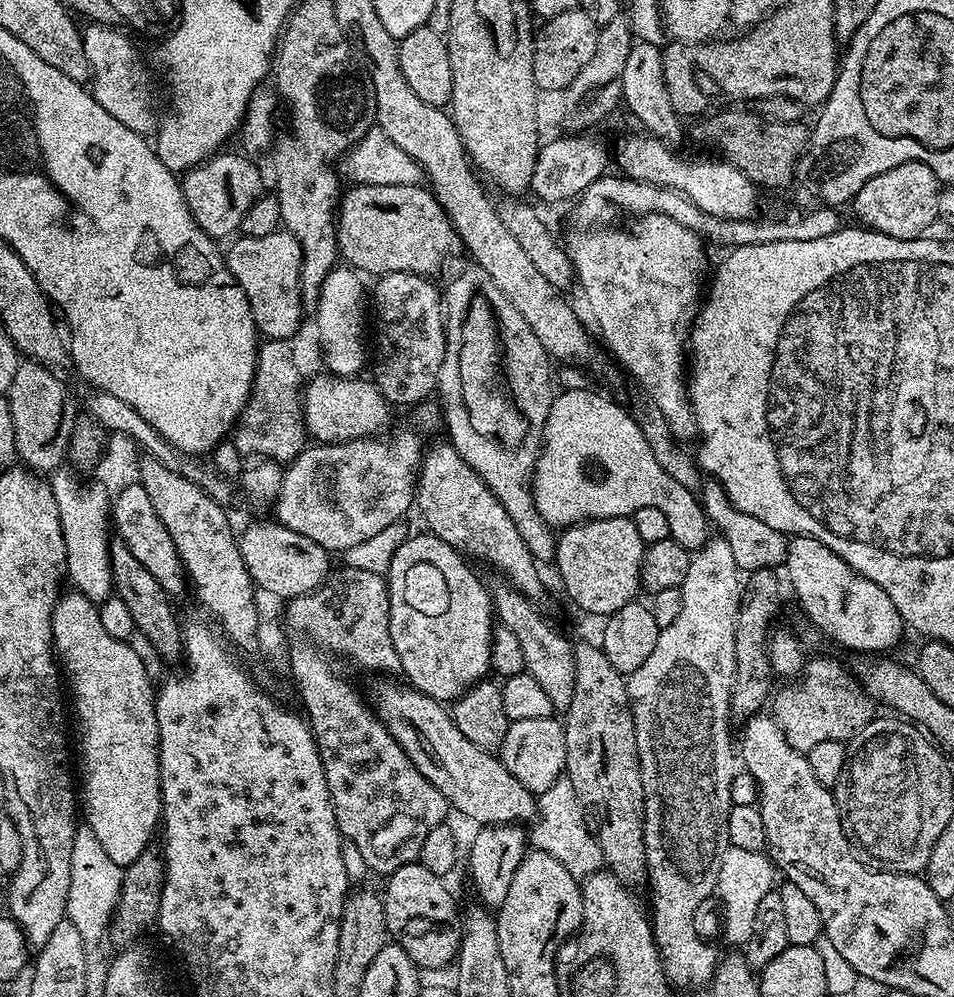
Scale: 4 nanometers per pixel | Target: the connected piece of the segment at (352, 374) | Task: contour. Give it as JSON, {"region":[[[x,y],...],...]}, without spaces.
{"region":[[[338,266],[322,284],[322,294],[318,310],[314,314],[316,332],[320,335],[320,348],[324,351],[324,364],[334,376],[356,378],[364,368],[364,359],[369,359],[370,352],[364,349],[364,331],[369,331],[370,324],[364,319],[370,316],[370,300],[364,297],[364,284],[351,267]]]}

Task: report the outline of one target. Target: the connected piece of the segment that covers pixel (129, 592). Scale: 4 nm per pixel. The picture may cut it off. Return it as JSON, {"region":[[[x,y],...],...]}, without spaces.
{"region":[[[119,538],[109,541],[110,560],[112,570],[112,583],[115,595],[122,598],[129,607],[130,616],[134,618],[137,632],[146,634],[146,638],[153,643],[158,654],[166,662],[176,661],[183,655],[183,627],[178,622],[176,614],[170,603],[171,599],[167,592],[162,590],[159,582],[155,581],[154,574],[146,570],[146,566],[134,557],[130,548]]]}

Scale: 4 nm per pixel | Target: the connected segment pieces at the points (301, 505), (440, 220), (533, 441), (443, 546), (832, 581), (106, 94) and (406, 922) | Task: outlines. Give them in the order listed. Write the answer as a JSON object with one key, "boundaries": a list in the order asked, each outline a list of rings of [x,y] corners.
{"boundaries":[[[[400,428],[397,432],[391,432],[387,433],[387,436],[389,435],[388,440],[380,440],[384,438],[361,438],[347,440],[345,444],[313,443],[311,446],[305,447],[304,451],[298,453],[295,460],[291,461],[290,467],[284,473],[284,481],[274,505],[274,511],[276,511],[276,516],[274,515],[275,523],[294,530],[294,534],[302,534],[306,538],[310,538],[310,542],[318,542],[318,546],[322,546],[330,554],[342,554],[346,550],[350,550],[350,546],[358,546],[361,542],[367,542],[368,539],[374,538],[374,534],[386,530],[386,526],[401,523],[405,519],[404,515],[410,510],[413,511],[414,508],[416,478],[420,475],[420,464],[424,461],[426,443],[424,444],[423,438],[412,428]]],[[[356,184],[352,186],[349,192],[347,189],[347,191],[341,195],[336,218],[336,233],[338,234],[340,254],[343,263],[351,266],[357,273],[365,274],[364,272],[369,272],[372,278],[379,278],[386,274],[394,274],[395,272],[413,272],[419,276],[432,278],[435,277],[435,272],[439,270],[440,263],[442,263],[447,256],[454,255],[456,251],[459,253],[462,248],[458,234],[454,230],[454,226],[450,222],[446,210],[442,210],[442,206],[436,201],[434,193],[420,184],[415,184],[414,186],[374,186],[373,184]]],[[[468,266],[465,272],[458,273],[449,282],[448,289],[445,287],[442,292],[442,307],[444,309],[446,354],[444,355],[442,370],[440,371],[438,397],[440,396],[440,404],[444,407],[442,424],[444,420],[445,426],[448,427],[447,439],[456,447],[460,457],[484,479],[484,484],[496,495],[498,502],[502,502],[502,506],[506,510],[506,514],[510,514],[514,526],[518,526],[518,534],[522,534],[522,542],[526,542],[526,550],[530,550],[537,561],[551,561],[556,554],[557,537],[554,535],[553,529],[549,528],[541,520],[539,514],[536,513],[536,503],[534,502],[534,494],[532,493],[532,478],[536,471],[536,457],[539,456],[542,447],[544,419],[548,417],[548,411],[552,405],[554,395],[552,376],[548,373],[550,357],[545,352],[542,342],[538,342],[538,338],[534,338],[534,330],[530,330],[530,326],[526,326],[526,318],[522,318],[522,314],[518,314],[518,310],[514,310],[514,306],[510,306],[510,298],[506,298],[506,294],[502,294],[502,290],[498,290],[498,286],[494,286],[494,282],[490,282],[488,275],[480,268]]],[[[409,535],[398,546],[386,573],[390,594],[390,638],[398,650],[400,672],[411,687],[441,702],[455,702],[468,688],[489,675],[494,613],[489,589],[472,573],[473,565],[442,538]]],[[[792,536],[787,541],[782,564],[788,567],[788,580],[809,622],[834,643],[852,652],[884,652],[894,647],[906,632],[904,620],[886,590],[854,571],[830,546],[818,542],[818,538]]],[[[89,23],[83,29],[84,49],[88,64],[92,67],[90,91],[93,98],[122,126],[141,134],[155,133],[158,112],[152,105],[152,92],[148,89],[148,76],[144,73],[144,60],[132,40],[119,27],[110,24]]],[[[417,862],[394,870],[387,880],[388,885],[385,886],[384,892],[382,891],[382,899],[389,937],[408,951],[417,968],[421,970],[444,968],[447,964],[449,967],[460,954],[462,912],[456,909],[456,900],[452,897],[451,890],[444,885],[446,883],[445,877],[426,870],[424,864]]]]}

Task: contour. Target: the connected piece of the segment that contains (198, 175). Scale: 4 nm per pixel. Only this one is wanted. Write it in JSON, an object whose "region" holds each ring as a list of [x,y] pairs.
{"region":[[[227,152],[189,168],[182,176],[184,201],[186,206],[190,206],[190,214],[194,214],[194,222],[198,222],[198,226],[202,226],[202,230],[206,230],[206,234],[213,238],[231,237],[231,232],[235,233],[239,229],[240,219],[246,214],[246,210],[250,210],[256,199],[266,192],[259,170],[248,161],[251,159],[244,154],[235,156],[234,153]]]}

